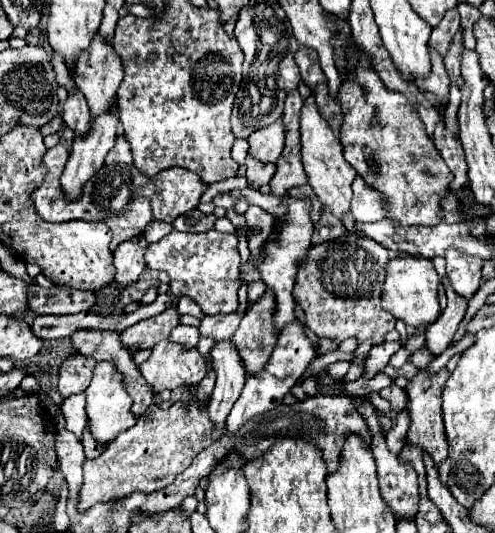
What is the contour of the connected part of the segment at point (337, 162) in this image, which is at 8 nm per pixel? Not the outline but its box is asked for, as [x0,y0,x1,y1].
[299,97,357,217]

